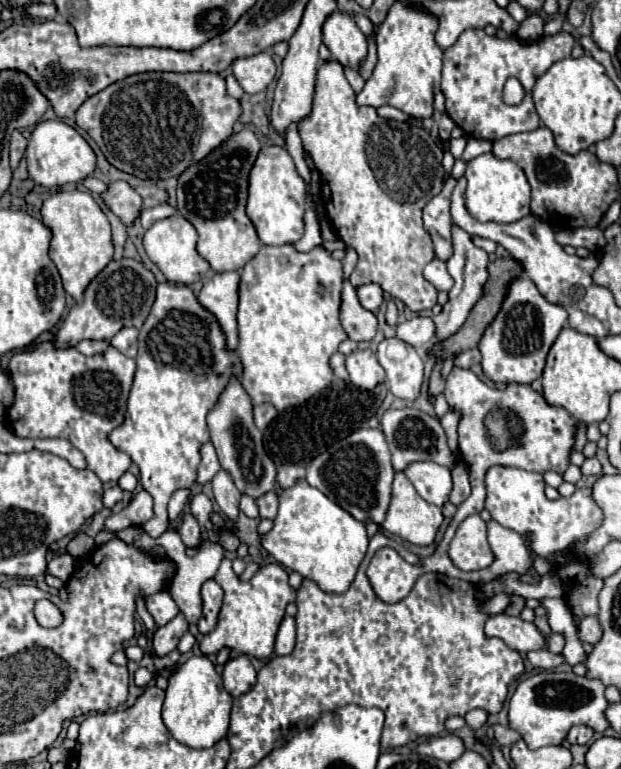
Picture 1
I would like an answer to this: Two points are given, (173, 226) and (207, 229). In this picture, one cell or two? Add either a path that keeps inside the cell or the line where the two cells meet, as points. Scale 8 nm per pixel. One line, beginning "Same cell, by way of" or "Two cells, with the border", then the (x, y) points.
Two cells, with the border (178, 213), (190, 221), (196, 228), (198, 234), (196, 249), (210, 263), (213, 273)

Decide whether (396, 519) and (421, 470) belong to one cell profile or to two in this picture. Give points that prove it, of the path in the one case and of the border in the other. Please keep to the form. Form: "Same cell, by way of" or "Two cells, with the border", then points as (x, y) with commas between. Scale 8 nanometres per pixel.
Two cells, with the border (403, 472), (410, 479), (414, 489), (416, 489), (422, 499), (441, 508)

